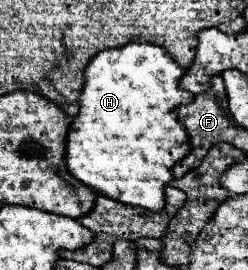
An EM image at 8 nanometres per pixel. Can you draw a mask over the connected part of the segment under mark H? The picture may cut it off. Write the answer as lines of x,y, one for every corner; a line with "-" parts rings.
150,42
104,50
92,58
84,74
80,114
74,118
66,142
66,164
70,174
102,196
160,212
166,206
164,188
174,180
172,168
190,152
188,132
174,110
194,100
192,92
180,88
180,78
184,74
186,68
178,66
164,48

